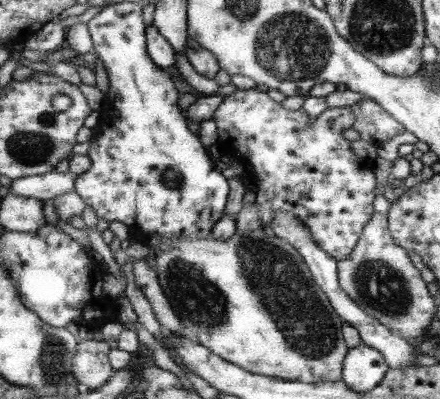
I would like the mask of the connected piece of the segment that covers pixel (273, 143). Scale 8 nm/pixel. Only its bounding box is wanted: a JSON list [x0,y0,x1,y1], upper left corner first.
[214,88,376,262]

